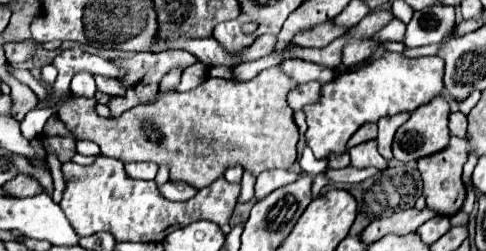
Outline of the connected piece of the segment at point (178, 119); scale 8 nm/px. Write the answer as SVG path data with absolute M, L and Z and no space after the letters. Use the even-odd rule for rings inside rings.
M269 67L245 83L211 77L197 89L181 93L175 91L181 72L183 69L172 69L163 77L163 91L157 103L129 109L115 121L99 117L93 111L95 99L87 97L73 97L59 109L59 117L77 139L95 141L101 147L101 155L121 159L123 163L153 161L157 165L169 165L171 181L185 181L197 189L221 179L233 165L241 165L257 177L261 171L289 169L295 163L299 127L287 103L287 95L295 89L295 81L285 73ZM145 123L155 127L161 137L159 143L153 143L143 131Z

